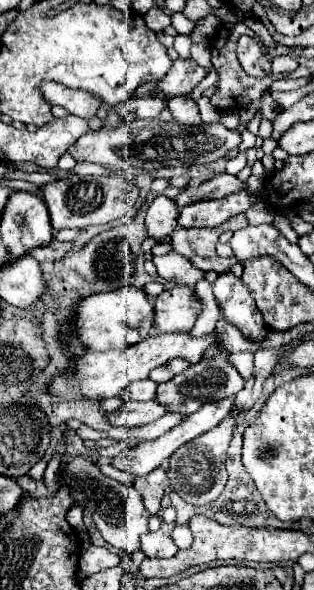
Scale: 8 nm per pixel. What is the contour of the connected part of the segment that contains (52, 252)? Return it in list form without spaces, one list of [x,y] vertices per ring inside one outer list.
[[[52,240],[50,244],[46,246],[40,246],[40,248],[34,248],[30,250],[28,254],[38,260],[38,262],[54,262],[54,260],[60,260],[62,256],[66,256],[66,252],[72,248],[70,242],[58,242],[58,240]]]

